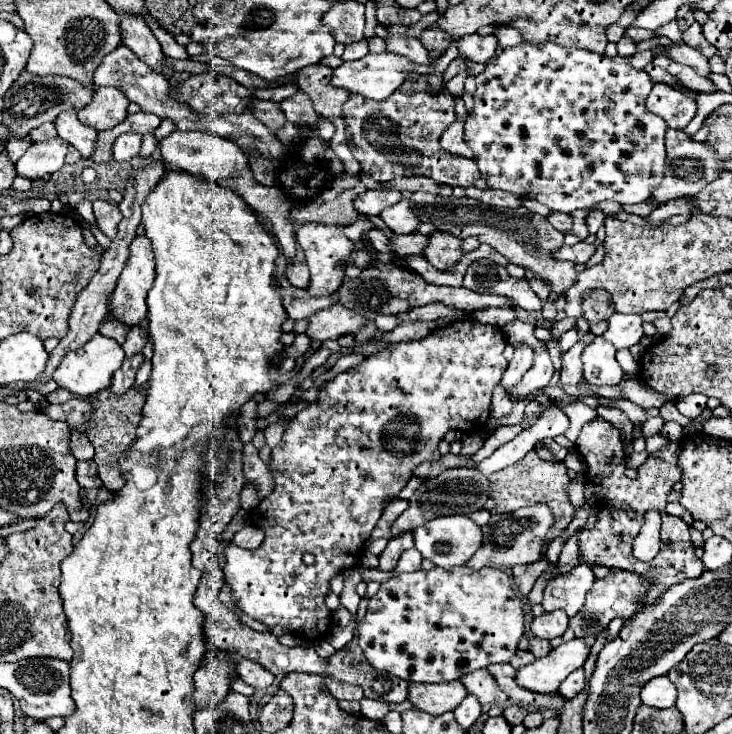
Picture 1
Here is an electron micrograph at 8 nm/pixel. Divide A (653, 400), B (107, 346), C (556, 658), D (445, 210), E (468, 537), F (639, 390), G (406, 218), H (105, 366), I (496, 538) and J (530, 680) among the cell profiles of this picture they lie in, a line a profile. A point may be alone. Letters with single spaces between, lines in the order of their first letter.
A F
B H
C J
D
E
G
I

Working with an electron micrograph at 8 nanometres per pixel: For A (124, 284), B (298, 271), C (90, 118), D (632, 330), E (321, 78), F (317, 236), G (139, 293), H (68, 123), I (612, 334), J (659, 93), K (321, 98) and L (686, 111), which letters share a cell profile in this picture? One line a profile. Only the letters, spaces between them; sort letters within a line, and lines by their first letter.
A G
B
C
D I
E K
F
H
J L

